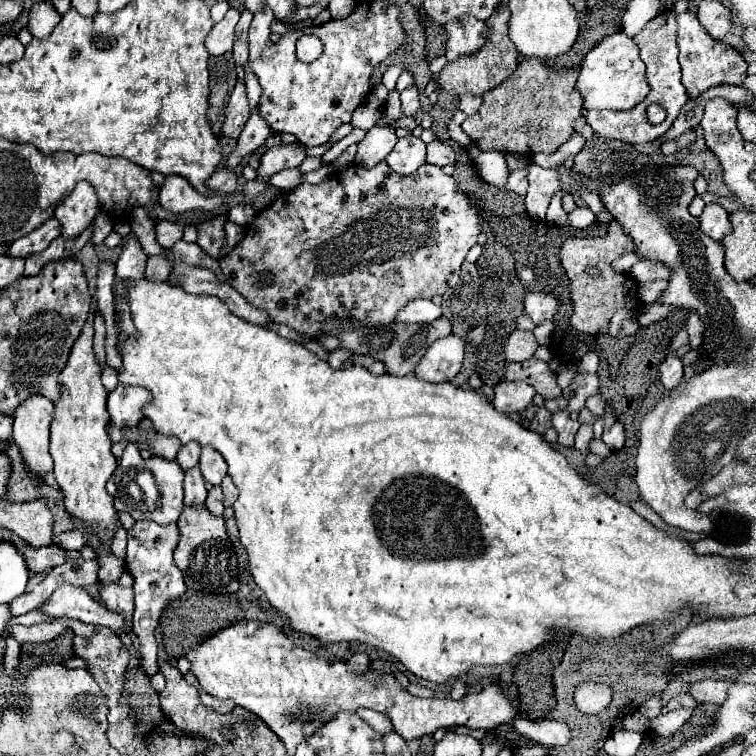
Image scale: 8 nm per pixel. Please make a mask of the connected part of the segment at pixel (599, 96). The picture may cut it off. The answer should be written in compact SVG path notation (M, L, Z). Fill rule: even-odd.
M625 32L611 34L603 38L587 56L583 58L577 90L583 94L585 110L609 108L609 110L631 110L649 92L649 84L645 78L645 64L639 58L639 50L633 40Z

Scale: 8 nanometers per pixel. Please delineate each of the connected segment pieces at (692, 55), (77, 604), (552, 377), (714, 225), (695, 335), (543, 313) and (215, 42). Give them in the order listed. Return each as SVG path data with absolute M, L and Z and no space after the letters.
M687 10L683 14L677 14L677 44L679 44L679 64L683 70L683 86L687 88L689 98L701 96L701 92L709 90L711 86L719 84L733 84L733 86L743 86L743 80L747 78L747 62L743 56L727 46L725 42L715 44L715 40L705 32L705 28L699 24L695 12Z
M63 584L59 586L45 604L41 604L37 610L49 614L49 616L67 616L67 618L77 618L87 624L97 624L97 626L107 626L113 632L121 634L125 632L123 616L117 612L109 612L105 606L97 604L85 588Z
M529 358L519 364L509 364L505 372L505 380L509 382L527 382L535 388L537 394L543 396L543 400L553 400L561 396L561 388L557 384L557 374L547 366L547 362Z
M719 204L705 206L699 222L701 222L701 230L715 242L721 242L725 236L729 236L733 232L729 214Z
M695 310L689 312L687 316L687 332L689 332L689 346L691 348L699 348L703 344L703 332L705 332L705 326L699 318L699 314Z
M525 294L524 313L535 324L551 320L555 310L557 310L557 298L553 298L551 294Z
M229 8L225 18L213 26L213 30L205 40L205 46L211 56L223 56L225 52L233 50L233 40L235 40L233 30L237 22L239 22L239 12L235 8Z

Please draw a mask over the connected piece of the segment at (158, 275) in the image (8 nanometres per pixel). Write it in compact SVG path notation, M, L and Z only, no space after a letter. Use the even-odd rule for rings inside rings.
M161 255L150 256L146 262L146 271L148 273L152 273L154 271L154 274L145 274L145 277L150 280L167 281L170 273L170 266L165 257Z

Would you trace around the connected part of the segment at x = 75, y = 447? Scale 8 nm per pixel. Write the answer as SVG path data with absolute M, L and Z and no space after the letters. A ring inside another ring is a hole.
M92 309L89 312L85 328L75 346L71 348L67 366L59 376L63 396L55 402L51 422L51 456L55 462L53 474L59 490L63 492L65 510L71 514L71 518L91 528L103 542L103 550L97 552L95 560L99 562L99 584L107 586L119 584L119 578L125 572L125 562L109 550L109 544L117 528L117 510L113 506L113 496L109 496L105 490L105 484L115 472L117 460L111 454L111 440L105 430L105 426L109 424L109 414L105 408L107 390L101 384L101 370L93 354L93 311Z

